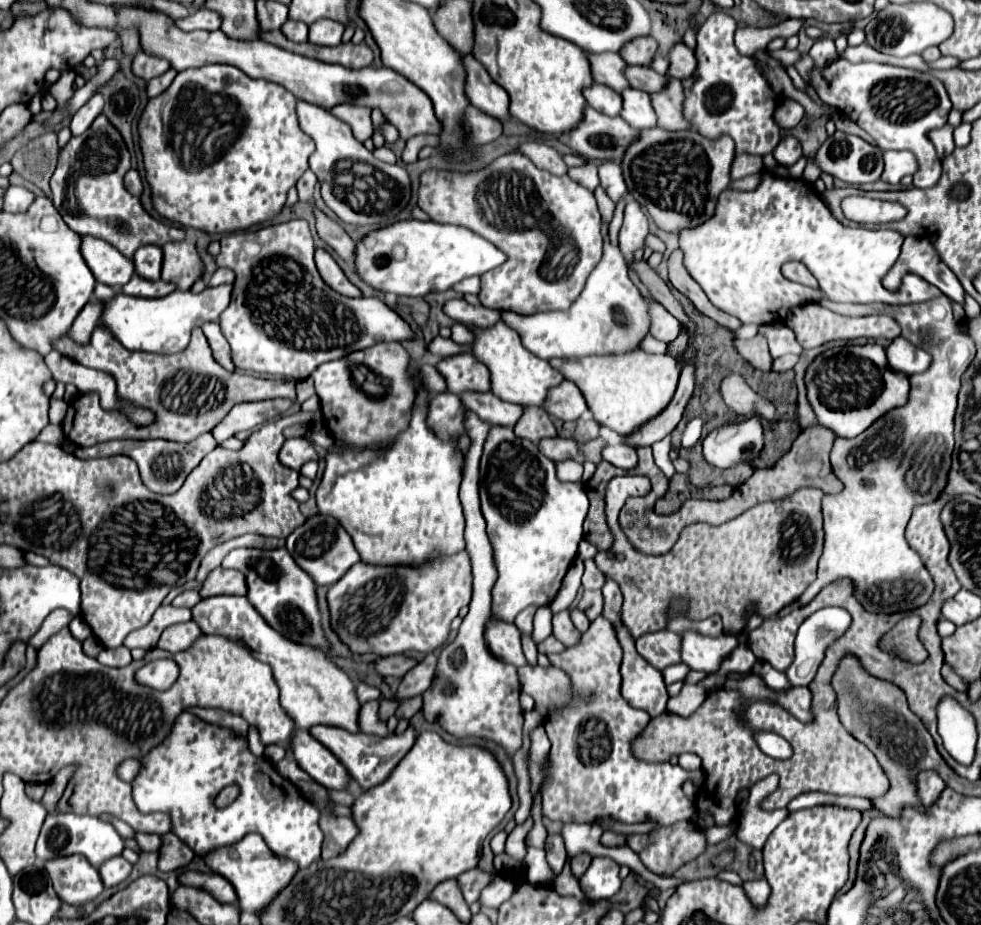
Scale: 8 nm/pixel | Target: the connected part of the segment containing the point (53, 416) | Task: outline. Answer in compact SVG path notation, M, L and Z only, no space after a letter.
M51 397L51 411L49 411L49 419L53 425L61 425L63 417L65 417L65 411L67 411L67 403L61 401L61 399L55 399Z

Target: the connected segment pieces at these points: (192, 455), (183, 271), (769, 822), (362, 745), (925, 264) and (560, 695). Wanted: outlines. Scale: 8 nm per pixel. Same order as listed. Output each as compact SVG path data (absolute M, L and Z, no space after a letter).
M211 433L199 435L197 439L189 443L175 443L167 439L145 439L145 441L133 441L133 439L117 439L117 441L107 441L89 447L89 459L93 457L111 457L111 455L127 455L137 461L141 479L145 487L153 493L175 493L185 477L199 465L199 461L217 447L217 441L213 439Z
M179 241L163 245L161 279L165 283L173 283L179 291L187 291L203 277L203 273L205 265L193 243Z
M747 805L747 809L741 811L739 817L739 829L737 829L737 837L751 845L753 849L763 849L767 837L771 835L771 831L789 815L789 811L783 813L771 813L771 811L763 811L759 809L759 805Z
M311 727L309 733L317 741L321 741L347 767L351 777L363 789L371 789L375 785L383 783L415 743L415 733L413 733L411 727L403 735L389 735L389 737L377 737L377 735L365 735L365 733L349 733L349 731L339 729L339 727Z
M905 237L905 243L901 247L901 259L884 277L883 286L894 291L898 289L905 273L917 273L931 285L939 287L947 297L963 305L963 293L959 279L953 275L953 271L939 259L933 243L925 237Z
M519 667L521 691L535 699L535 709L541 715L549 715L553 709L565 705L571 699L571 681L565 671L557 667Z

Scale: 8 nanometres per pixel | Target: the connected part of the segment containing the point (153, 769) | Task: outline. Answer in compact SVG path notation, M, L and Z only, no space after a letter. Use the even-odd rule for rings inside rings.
M185 711L177 717L173 731L163 739L163 743L153 747L149 755L143 755L139 763L141 763L141 769L131 783L133 801L137 809L141 809L141 813L155 813L155 811L167 813L171 817L173 833L183 843L187 843L195 851L195 855L201 857L211 849L233 845L247 833L259 833L275 855L293 859L301 869L305 869L307 865L311 865L315 859L321 857L323 833L317 823L321 815L319 809L299 793L297 785L293 785L289 779L283 779L275 771L269 759L255 757L249 751L247 739L241 739L241 735L233 735L231 731L225 731L225 727L205 723L203 719ZM231 784L241 787L241 795L229 807L217 809L213 803L215 797L223 788Z

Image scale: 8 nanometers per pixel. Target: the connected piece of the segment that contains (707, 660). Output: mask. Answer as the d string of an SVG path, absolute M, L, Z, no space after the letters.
M697 631L683 633L681 643L681 661L687 663L695 671L715 673L721 661L737 647L737 639L733 635L707 637Z

